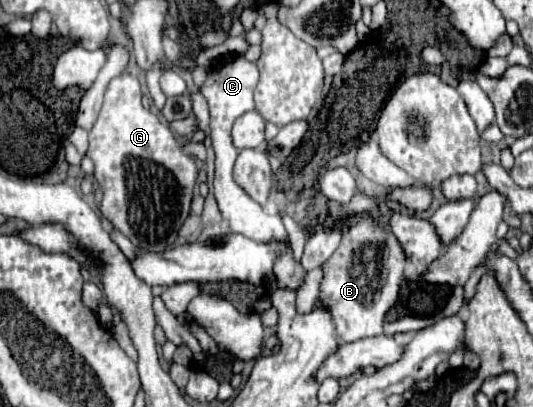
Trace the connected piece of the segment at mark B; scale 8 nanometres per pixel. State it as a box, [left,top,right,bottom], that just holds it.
[319,216,407,342]

